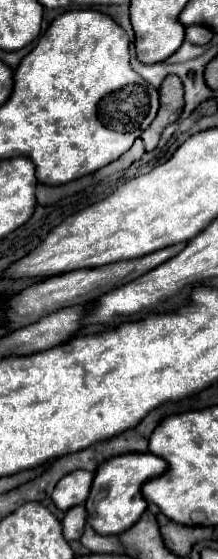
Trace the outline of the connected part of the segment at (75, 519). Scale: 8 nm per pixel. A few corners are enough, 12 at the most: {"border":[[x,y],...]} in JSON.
{"border":[[83,504],[73,506],[63,520],[67,542],[79,540],[87,510]]}

